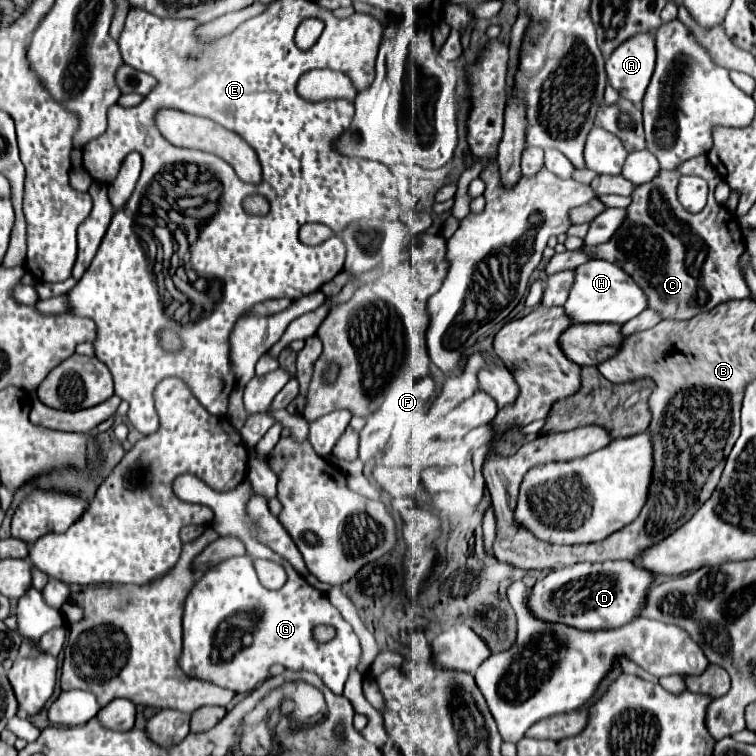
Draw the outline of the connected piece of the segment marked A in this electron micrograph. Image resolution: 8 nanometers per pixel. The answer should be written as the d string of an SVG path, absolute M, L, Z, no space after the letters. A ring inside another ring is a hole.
M654 31L638 33L624 41L608 59L606 73L610 85L622 97L640 103L656 65L656 35Z

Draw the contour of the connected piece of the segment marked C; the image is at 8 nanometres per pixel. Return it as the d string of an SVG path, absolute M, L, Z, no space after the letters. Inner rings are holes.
M706 155L692 157L670 171L660 169L652 181L634 187L630 195L632 203L626 207L626 219L612 239L596 247L584 245L582 251L590 259L618 263L646 293L648 307L662 319L692 319L720 303L746 299L750 293L738 267L740 255L744 253L744 237L738 219L728 215L726 207L714 199L718 181L720 175ZM682 175L698 175L710 185L708 203L696 215L678 203L676 185Z

